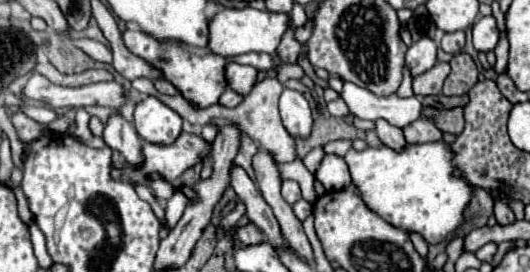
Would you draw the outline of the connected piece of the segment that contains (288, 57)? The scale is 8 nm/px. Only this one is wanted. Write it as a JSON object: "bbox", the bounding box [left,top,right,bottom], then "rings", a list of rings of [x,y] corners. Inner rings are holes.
{"bbox":[275,23,303,63],"rings":[[[291,23],[291,29],[287,29],[287,33],[283,33],[283,41],[279,41],[279,49],[275,53],[279,53],[281,63],[297,63],[301,49],[303,49],[303,45],[295,39],[295,25]]]}

